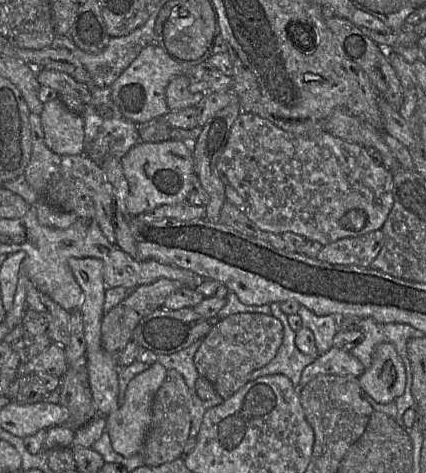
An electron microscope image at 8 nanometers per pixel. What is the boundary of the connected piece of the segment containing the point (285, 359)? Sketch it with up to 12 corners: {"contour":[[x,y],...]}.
{"contour":[[278,302],[271,314],[283,326],[283,340],[275,357],[249,375],[281,374],[299,388],[302,372],[316,355],[301,352],[296,332]]}

